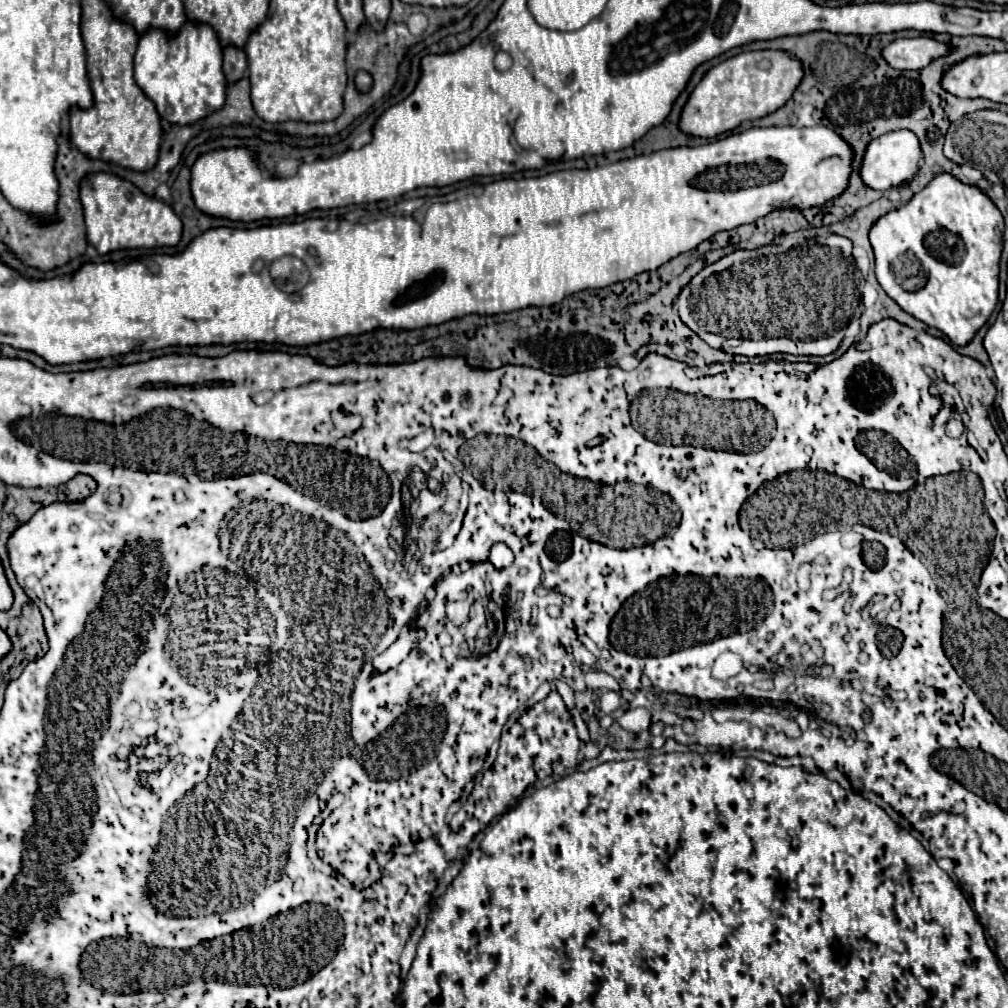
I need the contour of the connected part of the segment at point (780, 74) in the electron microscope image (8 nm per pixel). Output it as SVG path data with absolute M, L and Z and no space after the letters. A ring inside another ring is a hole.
M748 51L740 53L716 67L712 67L700 85L690 95L682 119L680 129L688 135L698 137L718 137L736 129L742 121L752 121L766 117L780 109L796 91L804 77L802 61L792 57L788 51Z

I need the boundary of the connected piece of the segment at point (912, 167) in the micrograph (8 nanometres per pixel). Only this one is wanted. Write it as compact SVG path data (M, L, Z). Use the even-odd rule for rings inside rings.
M892 131L886 133L878 139L874 139L864 155L864 165L862 165L862 181L872 187L872 189L892 189L892 187L902 187L908 185L914 175L918 173L918 161L922 157L920 141L912 131Z

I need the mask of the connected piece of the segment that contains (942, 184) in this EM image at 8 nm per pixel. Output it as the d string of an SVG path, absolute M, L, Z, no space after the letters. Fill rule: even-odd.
M942 173L904 207L886 213L870 229L870 243L876 255L876 279L888 297L892 297L906 313L928 327L940 329L954 345L964 347L990 319L998 303L1002 233L1004 219L990 197L978 187L964 185L950 173Z

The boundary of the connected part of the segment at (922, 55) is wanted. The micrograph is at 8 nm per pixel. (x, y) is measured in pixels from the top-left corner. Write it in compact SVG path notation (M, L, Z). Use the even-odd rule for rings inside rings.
M916 37L916 39L896 39L882 51L884 59L894 69L924 69L934 59L948 55L952 47L948 43L940 43L930 37Z

